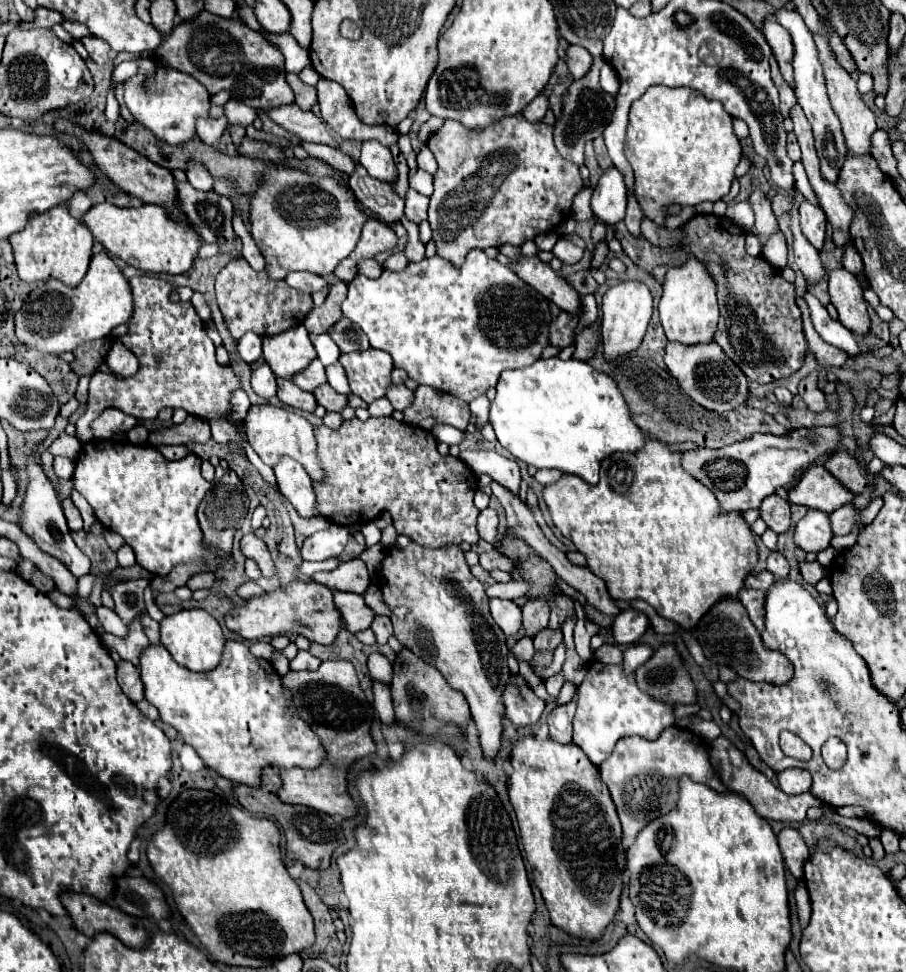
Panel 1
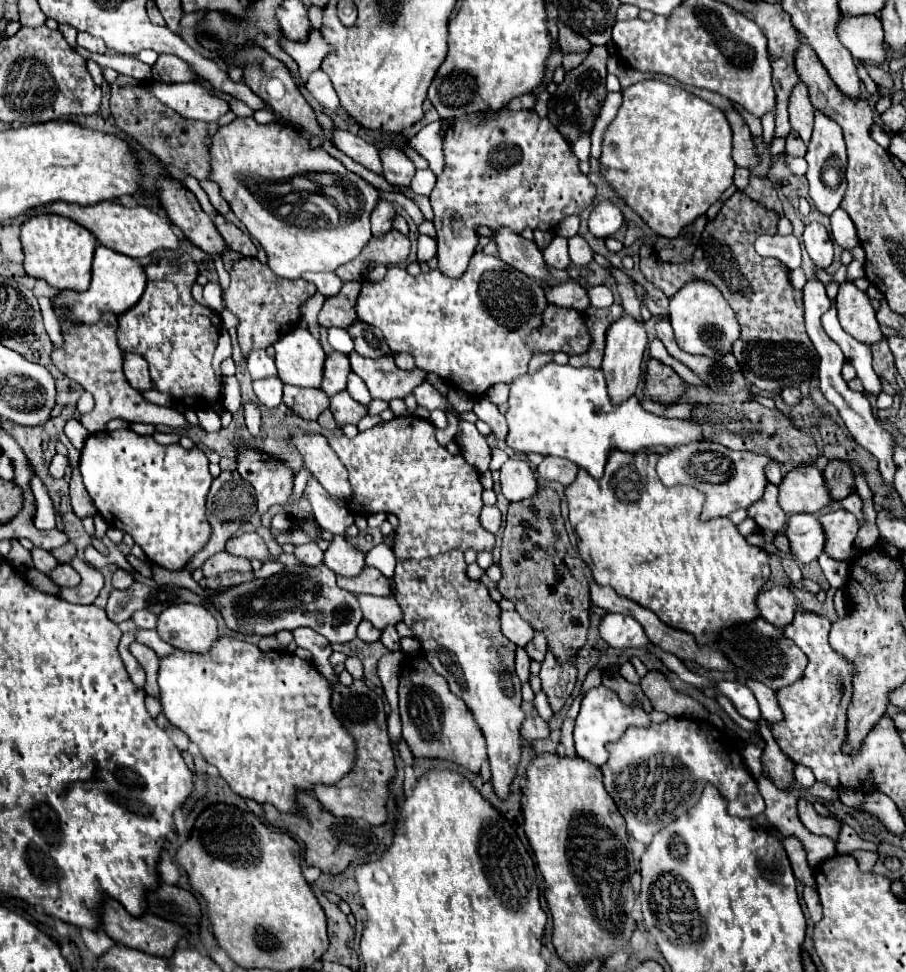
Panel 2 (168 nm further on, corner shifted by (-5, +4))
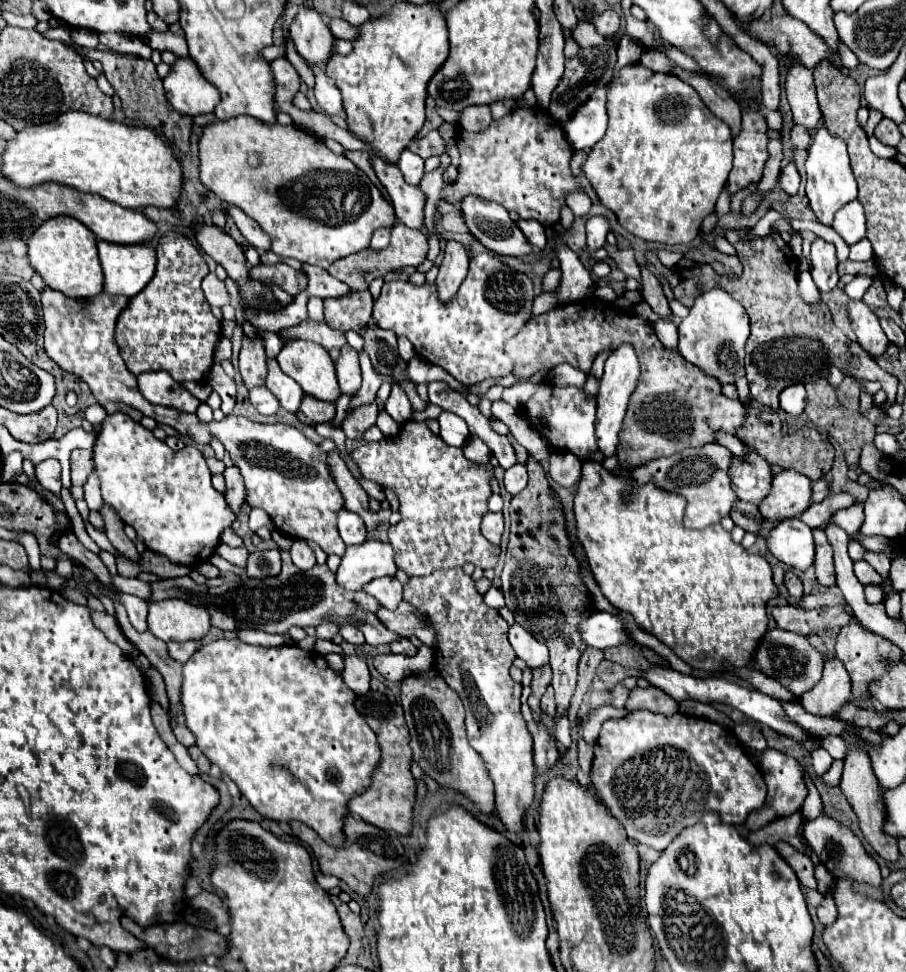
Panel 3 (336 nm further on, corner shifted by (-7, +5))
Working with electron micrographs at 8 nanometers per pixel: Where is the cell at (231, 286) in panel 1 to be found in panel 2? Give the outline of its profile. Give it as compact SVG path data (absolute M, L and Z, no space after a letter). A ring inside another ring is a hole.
M241 259L231 269L231 285L225 293L225 307L231 309L239 317L239 345L243 357L247 357L253 349L265 349L273 345L281 335L295 329L299 323L299 305L307 301L315 293L315 287L305 279L283 279L277 277L267 265L257 259Z

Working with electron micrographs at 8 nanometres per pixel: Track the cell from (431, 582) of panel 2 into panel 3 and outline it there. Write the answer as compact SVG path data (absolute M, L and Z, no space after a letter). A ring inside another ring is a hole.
M463 568L455 570L435 570L429 576L409 576L409 580L403 584L403 600L413 604L417 610L421 610L431 626L437 630L437 646L435 646L435 670L449 688L453 688L467 712L465 726L467 726L467 738L469 744L481 754L493 784L495 784L495 812L501 818L501 822L507 826L507 830L519 832L521 818L529 804L533 802L533 778L535 778L535 764L533 764L533 738L527 730L527 724L521 716L521 684L513 682L509 676L509 668L513 666L515 652L507 640L507 628L509 624L505 618L495 610L489 608L483 600L483 594L477 592L475 580L463 572Z

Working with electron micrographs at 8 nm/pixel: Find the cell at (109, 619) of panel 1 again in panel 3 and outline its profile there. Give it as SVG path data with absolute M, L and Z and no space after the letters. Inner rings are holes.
M167 642L167 652L177 662L187 662L187 658L197 650L199 642Z

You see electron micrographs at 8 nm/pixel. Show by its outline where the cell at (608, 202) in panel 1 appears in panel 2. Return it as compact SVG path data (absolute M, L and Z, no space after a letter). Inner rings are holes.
M601 201L591 211L589 231L599 239L611 237L621 225L623 225L623 215L621 215L619 207L611 201Z

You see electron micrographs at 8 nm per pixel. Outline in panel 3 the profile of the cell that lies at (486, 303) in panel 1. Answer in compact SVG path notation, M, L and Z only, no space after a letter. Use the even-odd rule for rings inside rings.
M481 252L471 258L469 274L449 302L439 300L435 284L425 282L417 286L409 280L385 282L379 298L373 304L373 320L379 328L387 328L393 330L397 336L405 336L413 344L415 352L427 362L445 368L461 384L473 386L487 378L503 378L513 374L513 360L505 354L505 342L531 320L533 300L535 300L535 290L529 276L509 268L507 264L497 260L491 252Z

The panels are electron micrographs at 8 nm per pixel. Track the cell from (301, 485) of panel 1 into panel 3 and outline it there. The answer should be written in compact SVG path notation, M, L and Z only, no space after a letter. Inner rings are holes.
M345 508L337 510L337 528L343 538L343 542L349 544L361 544L367 540L367 528L359 514L353 514Z

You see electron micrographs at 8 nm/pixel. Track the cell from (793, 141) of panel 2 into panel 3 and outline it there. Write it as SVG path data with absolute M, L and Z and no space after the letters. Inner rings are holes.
M793 126L793 130L791 130L791 142L793 142L795 148L803 148L805 150L809 146L809 142L811 142L809 130L805 130L801 126Z

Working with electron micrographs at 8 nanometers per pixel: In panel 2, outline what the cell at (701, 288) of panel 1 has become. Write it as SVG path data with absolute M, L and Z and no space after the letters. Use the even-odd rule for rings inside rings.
M691 281L671 297L669 319L675 329L677 345L685 353L705 355L713 359L721 359L723 355L731 353L733 343L739 339L739 333L741 333L735 311L729 307L721 291L717 287L711 287L711 283L705 283L705 281Z

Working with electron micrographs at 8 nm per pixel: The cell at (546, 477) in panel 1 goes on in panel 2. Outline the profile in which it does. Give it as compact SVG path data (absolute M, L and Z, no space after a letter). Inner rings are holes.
M545 457L543 463L537 467L537 473L547 481L559 481L565 487L571 485L577 477L579 467L563 457Z

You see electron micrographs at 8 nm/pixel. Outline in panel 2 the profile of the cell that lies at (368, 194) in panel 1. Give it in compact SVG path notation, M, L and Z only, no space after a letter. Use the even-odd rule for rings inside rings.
M381 201L377 205L377 209L371 215L371 229L373 229L373 237L383 237L391 231L391 221L395 217L395 209L391 207L391 203Z

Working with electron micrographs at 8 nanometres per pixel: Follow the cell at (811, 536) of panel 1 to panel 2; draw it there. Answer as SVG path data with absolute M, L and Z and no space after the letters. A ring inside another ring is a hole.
M791 515L785 535L789 539L793 557L803 565L815 561L823 553L823 529L819 527L819 519L815 515Z

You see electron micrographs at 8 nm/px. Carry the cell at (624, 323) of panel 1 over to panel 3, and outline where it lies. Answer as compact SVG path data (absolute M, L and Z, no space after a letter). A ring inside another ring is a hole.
M621 344L619 348L615 348L613 354L605 362L605 372L601 378L599 392L597 392L597 424L595 424L597 444L605 456L613 456L617 450L625 410L627 410L627 404L629 404L633 390L637 388L639 374L641 374L639 372L639 358L637 358L637 352L633 350L633 346L629 346L629 344Z

